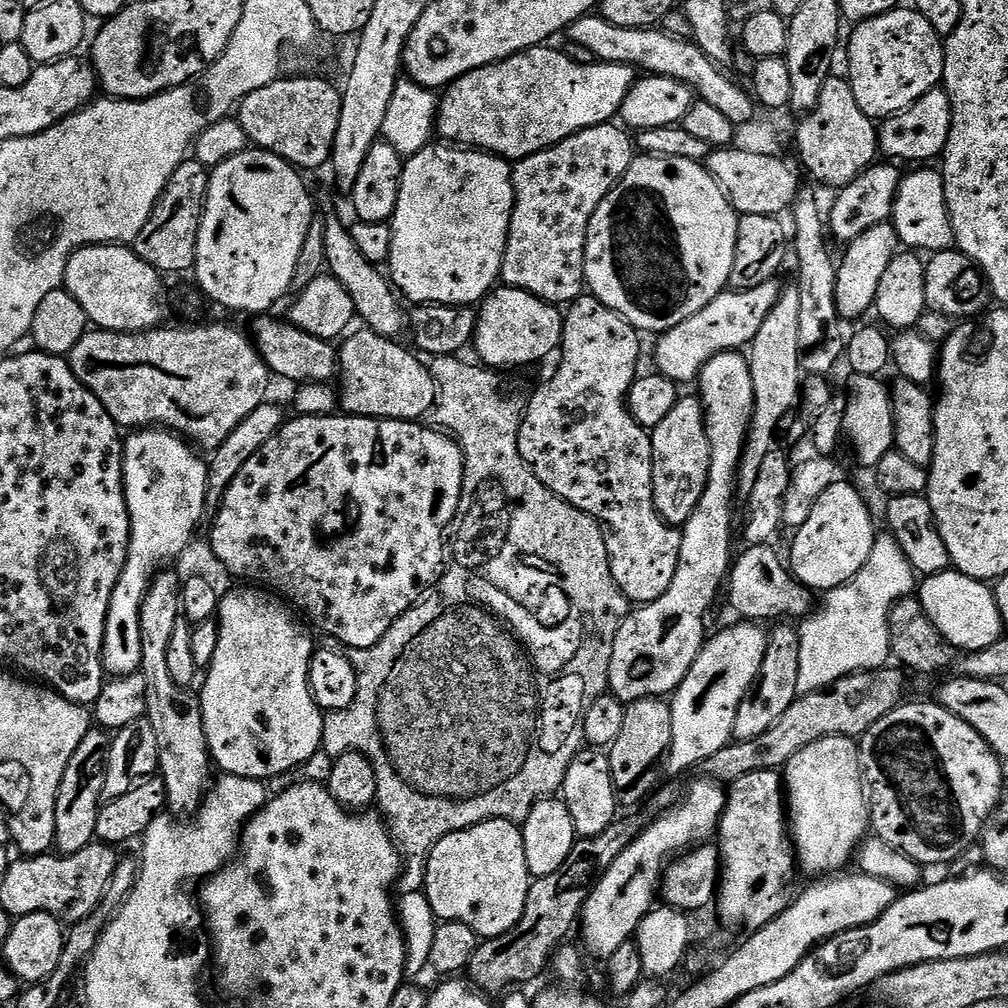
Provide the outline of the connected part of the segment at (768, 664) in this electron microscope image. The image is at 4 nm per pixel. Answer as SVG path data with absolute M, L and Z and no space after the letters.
M780 622L775 625L776 629L768 632L768 645L766 646L766 658L762 658L762 670L758 670L758 678L750 686L746 698L742 698L742 706L738 706L738 718L734 718L733 737L736 740L749 740L758 738L758 734L766 734L786 710L795 702L796 697L801 695L798 690L798 650L800 649L800 634L795 627L791 628L791 623Z

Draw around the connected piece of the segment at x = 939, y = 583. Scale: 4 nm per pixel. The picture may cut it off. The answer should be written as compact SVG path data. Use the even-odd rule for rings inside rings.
M949 570L947 572L936 572L933 576L925 576L918 584L918 599L922 610L930 618L930 622L950 642L953 648L961 653L967 654L986 650L986 646L994 646L1005 635L1006 626L998 614L996 593L983 580L975 580L966 574Z

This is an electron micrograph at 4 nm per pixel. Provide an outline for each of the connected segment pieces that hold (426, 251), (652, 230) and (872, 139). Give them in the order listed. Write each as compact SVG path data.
M433 142L418 154L404 160L398 206L390 221L392 249L386 265L391 283L398 289L401 297L409 296L413 300L411 303L416 306L476 306L497 287L516 197L512 185L512 169L513 165L509 161L494 156L491 152L465 150L444 142Z
M640 154L630 170L602 198L588 227L584 251L584 283L587 291L641 333L668 332L678 322L698 314L729 287L730 270L738 246L740 216L722 194L703 163L686 158Z
M829 75L818 94L817 104L803 113L801 120L804 121L796 128L796 152L817 185L825 184L831 190L845 188L859 172L877 163L877 125L871 116L862 114L862 106L854 99L854 90L847 79Z

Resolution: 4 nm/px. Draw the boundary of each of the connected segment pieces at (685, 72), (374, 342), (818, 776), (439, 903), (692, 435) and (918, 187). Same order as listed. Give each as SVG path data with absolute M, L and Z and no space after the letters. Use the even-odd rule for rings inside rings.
M599 14L578 18L566 30L566 36L569 36L567 39L571 43L590 50L597 61L605 64L626 64L641 73L674 78L688 85L699 99L710 102L710 106L716 107L721 114L726 114L733 126L746 123L757 115L758 108L753 97L745 89L744 93L738 86L740 84L721 65L704 54L691 39L669 36L656 28L614 26ZM724 72L727 72L729 77Z
M371 330L363 331L353 331L338 348L339 407L345 413L354 416L374 416L382 420L410 420L416 422L424 418L420 416L426 415L427 412L429 415L436 406L436 380L432 377L429 365L415 351L412 351L413 353L407 352L400 345L400 342L395 339L380 336Z
M831 736L830 738L822 738L802 750L798 750L798 754L794 754L794 758L790 758L790 762L784 765L782 769L782 779L786 785L786 819L790 825L790 835L794 845L796 863L799 871L803 873L803 875L805 872L806 875L812 876L808 878L820 878L825 874L836 874L841 870L847 869L844 867L850 864L850 861L853 859L854 849L870 832L870 809L866 799L864 773L860 770L860 749L857 741L846 736Z
M508 819L484 820L466 831L456 831L437 842L428 855L427 873L422 889L437 921L456 921L469 926L481 939L508 933L525 913L532 877L526 866L523 829Z
M681 395L677 399L676 405L662 422L658 422L656 428L651 429L652 449L654 458L654 506L658 514L668 524L682 526L694 514L698 502L702 498L702 490L706 490L708 481L708 471L710 470L710 442L706 438L704 429L704 405L700 403L695 395Z
M932 170L905 173L900 179L890 222L897 239L901 239L907 249L918 252L926 250L928 254L949 251L955 243L955 236L945 206L943 175Z

